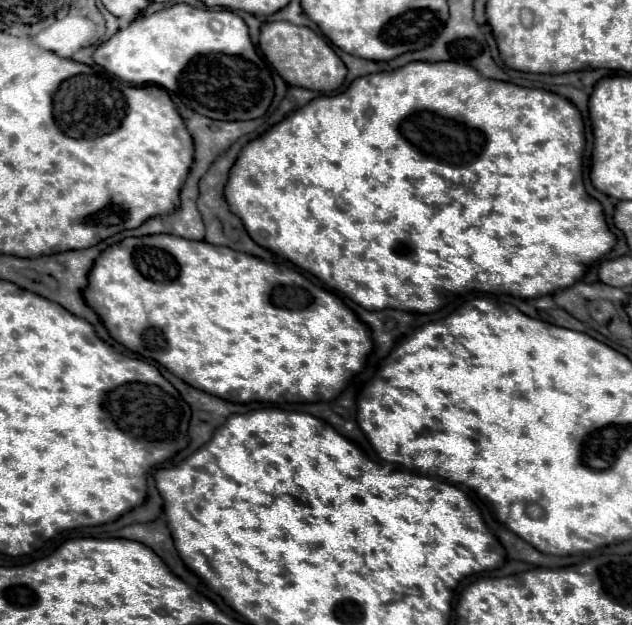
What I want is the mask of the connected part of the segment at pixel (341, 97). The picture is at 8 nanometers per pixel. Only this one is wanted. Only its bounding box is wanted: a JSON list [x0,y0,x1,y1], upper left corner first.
[225,62,615,314]

